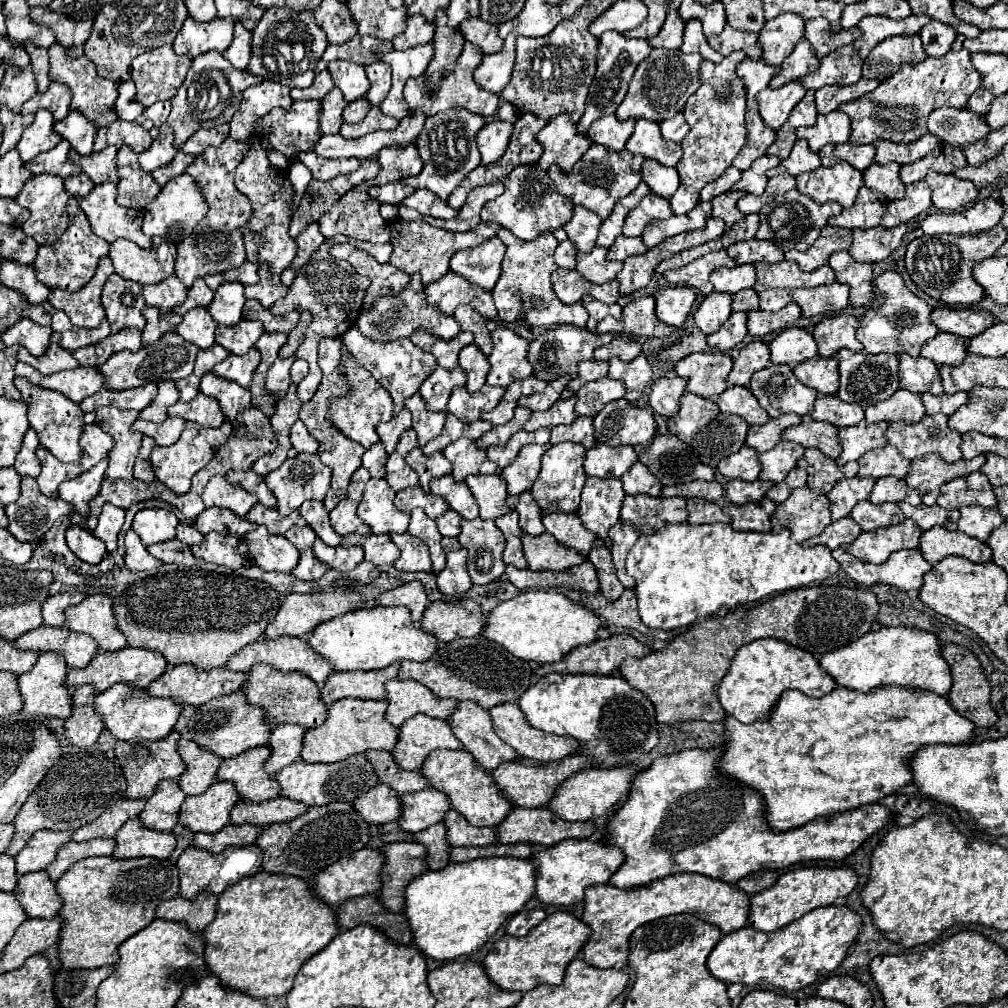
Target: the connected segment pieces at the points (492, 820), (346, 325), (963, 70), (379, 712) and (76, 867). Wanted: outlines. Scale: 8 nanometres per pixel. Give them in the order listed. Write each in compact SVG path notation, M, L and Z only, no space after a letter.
M433 750L419 772L427 778L431 788L449 796L451 808L457 810L471 826L497 826L513 808L503 794L499 794L491 774L487 770L483 772L483 768L479 768L465 750Z
M341 234L335 236L335 238L329 238L323 242L323 246L319 246L319 250L309 258L309 262L299 270L295 282L291 284L291 290L287 292L285 298L281 298L281 302L275 302L275 306L271 308L273 314L287 314L291 310L297 310L297 312L303 312L303 310L309 310L313 314L313 324L310 324L305 340L301 345L301 348L297 350L297 354L291 358L282 359L282 374L281 372L281 360L276 360L273 366L269 368L267 372L267 380L265 380L265 386L267 386L267 391L273 394L276 400L283 398L287 393L290 386L290 369L297 358L303 358L309 362L309 374L307 378L303 378L299 382L299 400L301 402L309 402L321 382L321 370L317 366L317 344L321 338L325 336L343 336L357 320L361 308L363 308L363 300L365 300L365 294L367 294L367 288L369 288L369 278L367 276L359 276L357 272L347 272L347 262L343 260L335 260L331 258L331 244L345 243L348 242L351 246L361 248L361 250L366 251L369 255L374 257L380 264L385 264L389 262L393 252L393 246L391 243L384 244L371 244L370 242L359 242L354 238L346 238Z
M947 52L941 58L927 58L919 64L907 64L891 78L883 80L867 98L859 102L847 102L839 106L851 118L851 138L853 144L873 144L883 138L889 142L915 142L927 134L927 118L939 106L965 108L969 96L979 88L979 72L971 64L971 52Z
M341 698L327 706L327 718L321 726L305 732L301 760L303 762L339 762L347 756L367 750L391 750L397 742L397 728L385 720L385 700Z
M97 856L75 862L55 886L63 900L59 910L63 926L57 942L57 956L63 970L77 970L113 966L119 960L117 946L149 926L155 918L155 908L163 900L177 896L179 876L171 860L115 860L111 856Z

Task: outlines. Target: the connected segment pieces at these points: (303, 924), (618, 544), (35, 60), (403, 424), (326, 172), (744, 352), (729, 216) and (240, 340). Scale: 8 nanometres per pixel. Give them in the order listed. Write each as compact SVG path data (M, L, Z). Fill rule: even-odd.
M257 872L223 890L217 900L215 920L201 932L201 938L205 940L207 968L221 980L221 986L263 1000L269 996L277 998L287 994L301 964L323 950L337 932L339 928L335 926L335 912L311 894L307 882L295 876Z
M615 524L609 530L609 538L611 538L611 554L613 554L613 566L617 570L617 578L621 580L621 584L625 588L635 588L635 580L625 570L625 558L627 558L629 550L635 546L639 534L635 534L635 530L631 530L631 526Z
M25 42L23 44L29 58L31 58L31 68L33 68L33 74L35 74L35 82L37 82L37 92L43 94L49 86L49 78L47 78L47 48L37 48L33 46L31 42Z
M403 408L397 416L393 416L389 422L381 422L377 426L377 434L381 438L381 442L385 444L387 454L391 454L391 450L395 450L399 436L411 428L411 412L407 408Z
M299 152L297 154L297 160L303 162L313 178L321 180L321 182L327 182L327 180L333 180L335 176L339 174L349 174L349 172L355 172L359 168L359 160L357 158L345 158L345 160L327 160L327 158L319 158L315 152Z
M755 340L739 350L727 382L729 386L749 386L751 376L765 366L769 366L769 348L763 342Z
M729 190L729 192L721 194L721 196L717 196L715 200L711 200L711 204L713 204L713 216L723 218L723 222L727 226L725 230L731 230L731 226L743 218L743 214L737 210L737 200L741 196L743 196L743 192Z
M241 320L237 326L219 326L215 330L215 342L231 354L243 356L261 338L263 324L253 320Z

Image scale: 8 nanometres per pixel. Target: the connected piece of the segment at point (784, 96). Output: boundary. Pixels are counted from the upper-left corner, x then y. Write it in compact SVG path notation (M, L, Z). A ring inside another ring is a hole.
M789 82L787 86L779 88L779 90L771 90L771 88L765 88L763 92L757 94L757 104L759 104L759 112L765 120L765 124L773 130L779 130L793 106L805 96L805 90L801 86L801 82Z

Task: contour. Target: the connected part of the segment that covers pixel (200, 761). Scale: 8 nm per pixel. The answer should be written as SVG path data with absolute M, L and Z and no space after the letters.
M179 738L177 752L185 764L183 776L179 776L179 788L187 796L203 794L217 778L215 770L219 768L221 760L215 758L215 754L207 754L205 750L199 750L195 742Z

